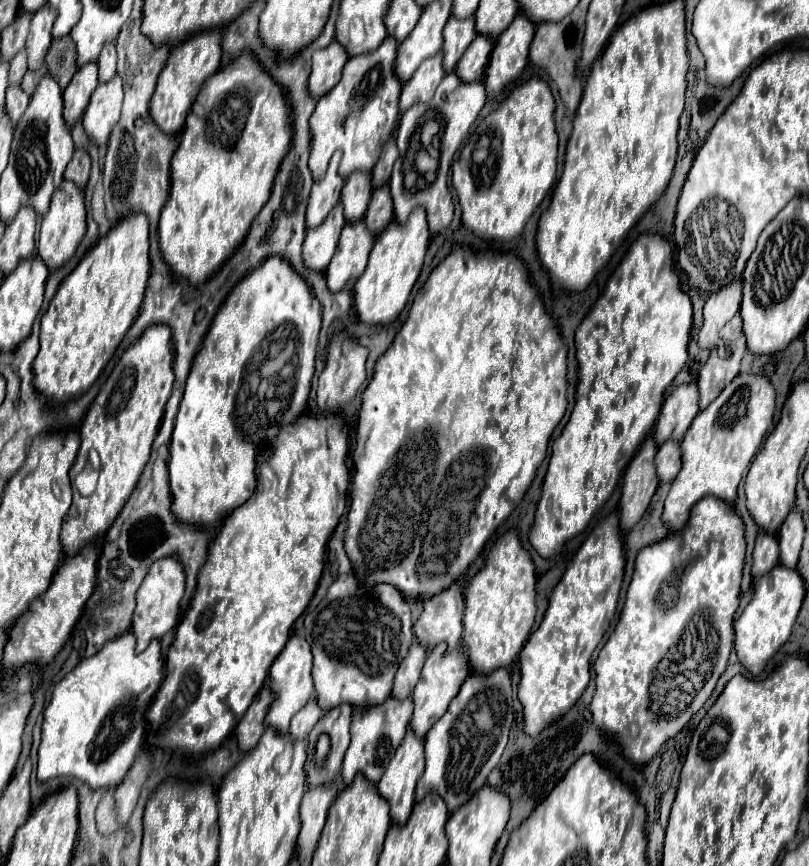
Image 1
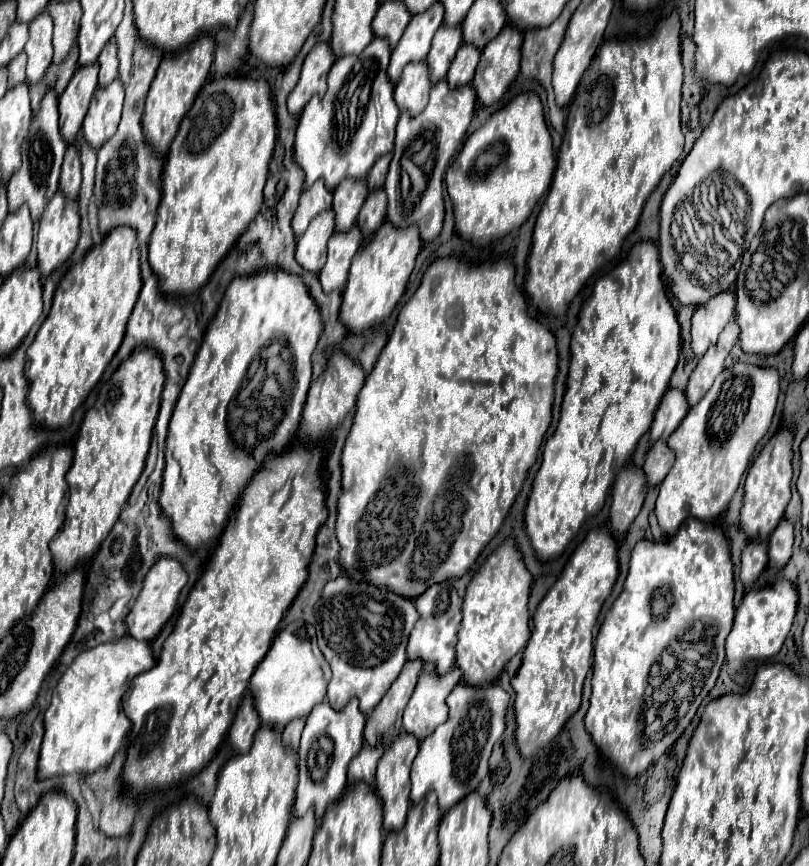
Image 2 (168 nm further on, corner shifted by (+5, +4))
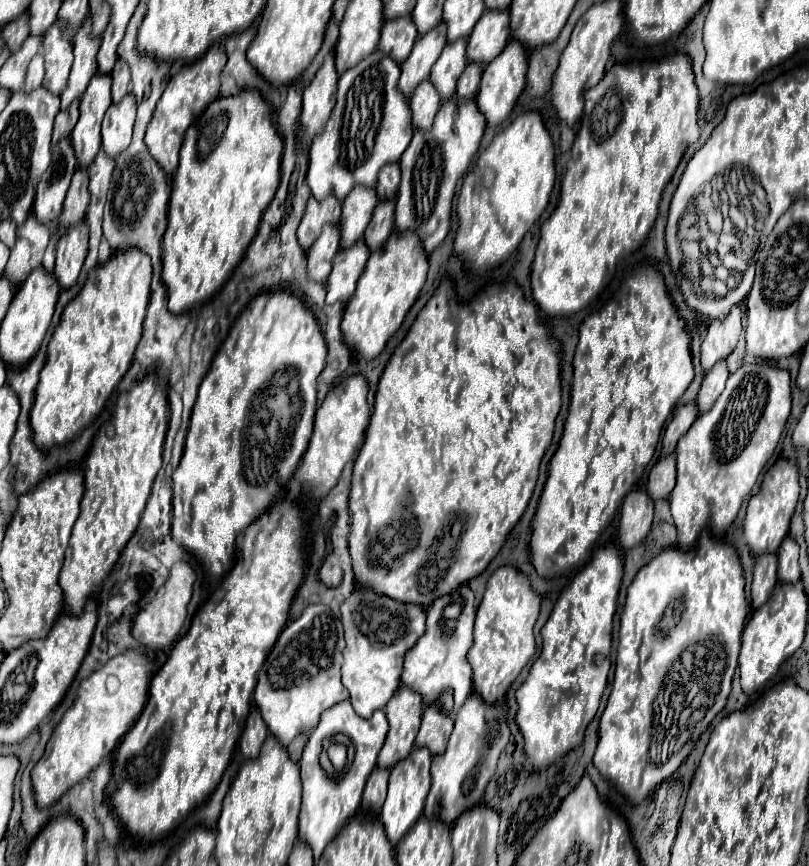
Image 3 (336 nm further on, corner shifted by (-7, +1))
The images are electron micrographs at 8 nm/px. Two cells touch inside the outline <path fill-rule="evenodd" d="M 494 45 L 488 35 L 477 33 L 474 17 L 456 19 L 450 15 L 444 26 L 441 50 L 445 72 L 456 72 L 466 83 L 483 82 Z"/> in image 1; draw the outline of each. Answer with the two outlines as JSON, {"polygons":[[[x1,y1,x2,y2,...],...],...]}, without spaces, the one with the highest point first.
{"polygons":[[[453,15,448,17,443,30,441,50,444,54,444,69,447,74,455,72,456,64,477,35,479,33,476,31,474,17,467,19,456,19]],[[479,34,462,54,456,64,456,75,466,83,485,80,485,69,489,63,495,42,488,35]]]}

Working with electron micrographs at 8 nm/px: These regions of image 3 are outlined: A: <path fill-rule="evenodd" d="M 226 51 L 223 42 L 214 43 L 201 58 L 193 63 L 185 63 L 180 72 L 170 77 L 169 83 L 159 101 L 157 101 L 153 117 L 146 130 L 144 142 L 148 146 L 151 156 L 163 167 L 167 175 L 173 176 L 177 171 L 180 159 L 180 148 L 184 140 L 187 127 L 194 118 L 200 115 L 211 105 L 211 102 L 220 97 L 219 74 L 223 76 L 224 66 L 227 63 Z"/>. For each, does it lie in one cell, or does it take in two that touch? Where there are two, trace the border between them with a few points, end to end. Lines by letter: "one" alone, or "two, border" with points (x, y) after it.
A: one

